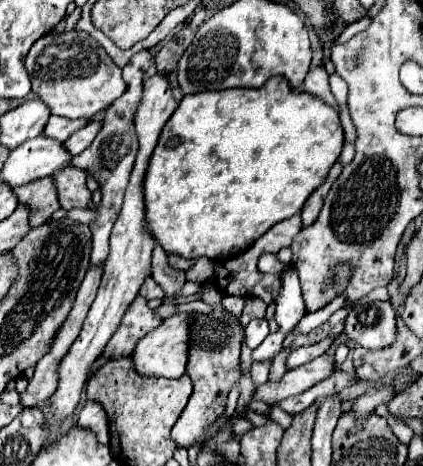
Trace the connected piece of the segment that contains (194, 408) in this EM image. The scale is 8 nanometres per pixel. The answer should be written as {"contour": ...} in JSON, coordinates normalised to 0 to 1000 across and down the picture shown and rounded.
{"contour":[[[487,620],[473,629],[478,646],[506,655],[501,676],[468,676],[454,693],[449,715],[449,770],[444,770],[444,809],[459,822],[459,843],[444,861],[444,873],[407,916],[407,942],[421,959],[454,959],[487,946],[492,916],[530,891],[534,852],[544,830],[567,818],[567,740],[577,723],[577,702],[563,685],[530,667],[525,629],[515,620]]]}

